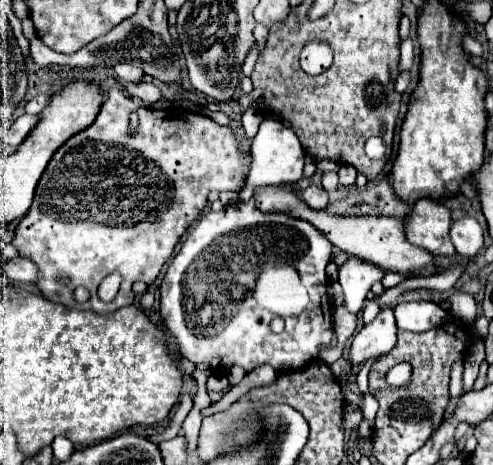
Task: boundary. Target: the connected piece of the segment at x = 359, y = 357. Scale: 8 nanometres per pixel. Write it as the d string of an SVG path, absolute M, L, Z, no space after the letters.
M383 308L377 318L371 324L365 324L361 332L353 338L351 350L349 350L349 364L351 368L341 374L341 384L347 384L349 378L355 374L355 370L367 362L371 356L387 354L395 342L397 342L397 326L393 308Z

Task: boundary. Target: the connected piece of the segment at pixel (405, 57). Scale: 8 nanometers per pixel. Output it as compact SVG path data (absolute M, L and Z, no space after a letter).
M407 38L403 44L401 44L401 58L399 58L399 72L405 72L411 68L413 64L413 44L411 44L411 38Z

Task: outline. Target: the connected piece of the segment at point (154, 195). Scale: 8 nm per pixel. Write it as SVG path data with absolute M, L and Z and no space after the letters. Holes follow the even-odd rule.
M111 88L97 120L83 132L71 136L53 154L37 184L33 206L15 230L13 244L19 250L19 256L31 260L39 268L39 280L35 286L47 300L69 308L69 304L75 304L73 290L77 286L85 286L91 292L87 306L93 312L109 314L133 304L135 298L131 284L135 280L143 280L145 284L153 284L157 280L163 264L173 254L175 244L205 208L207 194L211 190L239 192L247 186L249 168L251 156L239 148L239 140L229 126L219 126L211 118L185 108L143 108L135 104L121 88ZM131 112L139 114L137 136L129 136L127 132ZM61 272L69 274L69 284L55 280ZM111 272L121 272L123 284L117 298L105 304L99 300L97 288L101 280Z

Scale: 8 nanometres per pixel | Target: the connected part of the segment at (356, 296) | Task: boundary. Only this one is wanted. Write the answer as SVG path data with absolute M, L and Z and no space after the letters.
M357 256L347 258L343 266L339 266L339 284L343 286L345 292L345 308L353 314L357 314L363 304L365 296L371 288L373 282L383 280L387 272L371 262L359 260Z

